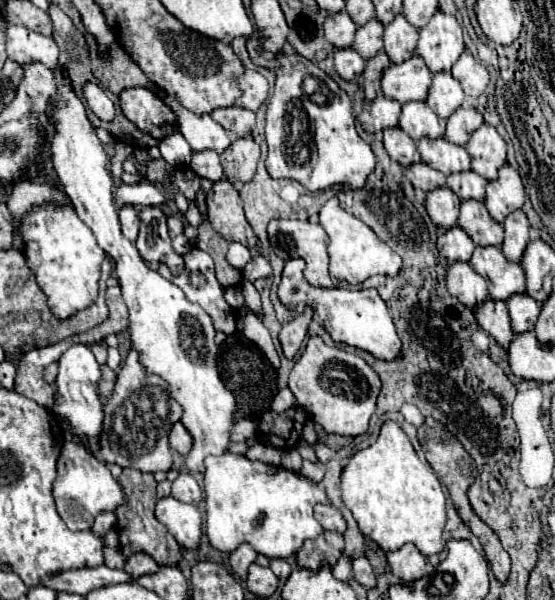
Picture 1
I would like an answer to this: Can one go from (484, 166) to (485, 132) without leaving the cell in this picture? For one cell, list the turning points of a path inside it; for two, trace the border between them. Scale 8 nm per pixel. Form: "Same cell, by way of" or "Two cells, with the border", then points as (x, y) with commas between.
Same cell, by way of (498, 151)

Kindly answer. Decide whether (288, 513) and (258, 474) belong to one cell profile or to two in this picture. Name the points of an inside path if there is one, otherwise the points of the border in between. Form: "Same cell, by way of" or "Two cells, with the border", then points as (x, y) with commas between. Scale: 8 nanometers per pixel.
Same cell, by way of (268, 499)

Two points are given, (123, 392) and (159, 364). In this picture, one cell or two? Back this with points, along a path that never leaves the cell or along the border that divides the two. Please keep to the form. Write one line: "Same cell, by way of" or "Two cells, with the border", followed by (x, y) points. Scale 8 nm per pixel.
Two cells, with the border (131, 349), (136, 350), (140, 363), (146, 368), (148, 373), (156, 374), (167, 382), (170, 395), (183, 407), (183, 415), (180, 421)

